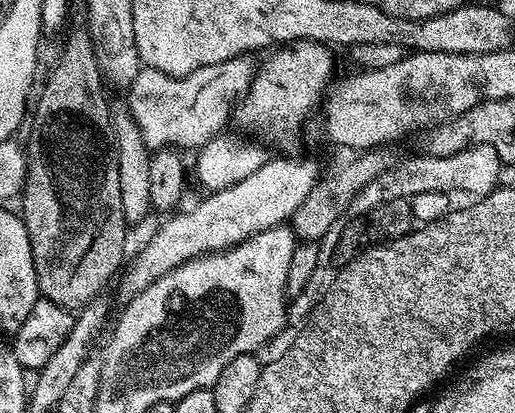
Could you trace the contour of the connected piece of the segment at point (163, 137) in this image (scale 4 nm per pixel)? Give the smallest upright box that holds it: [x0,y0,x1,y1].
[128,56,256,152]

